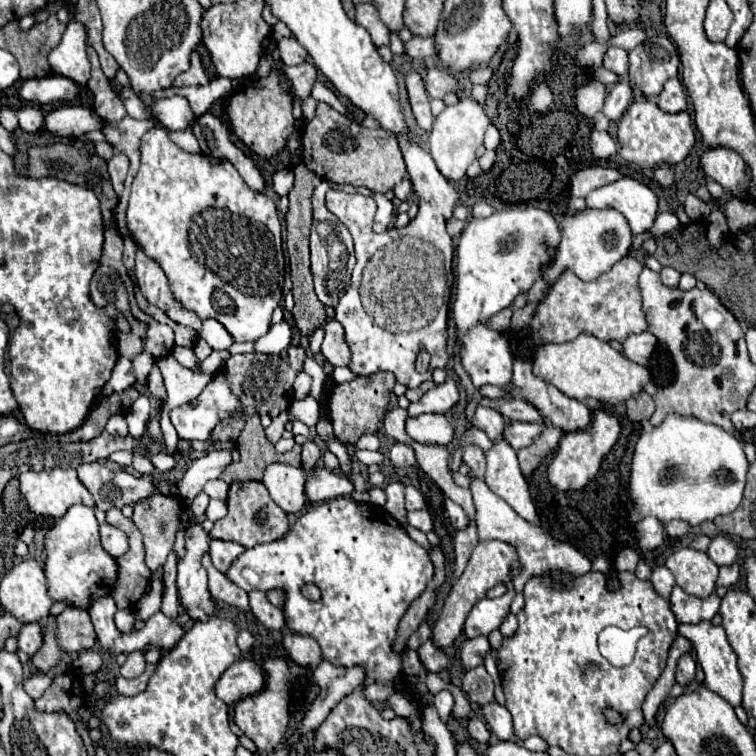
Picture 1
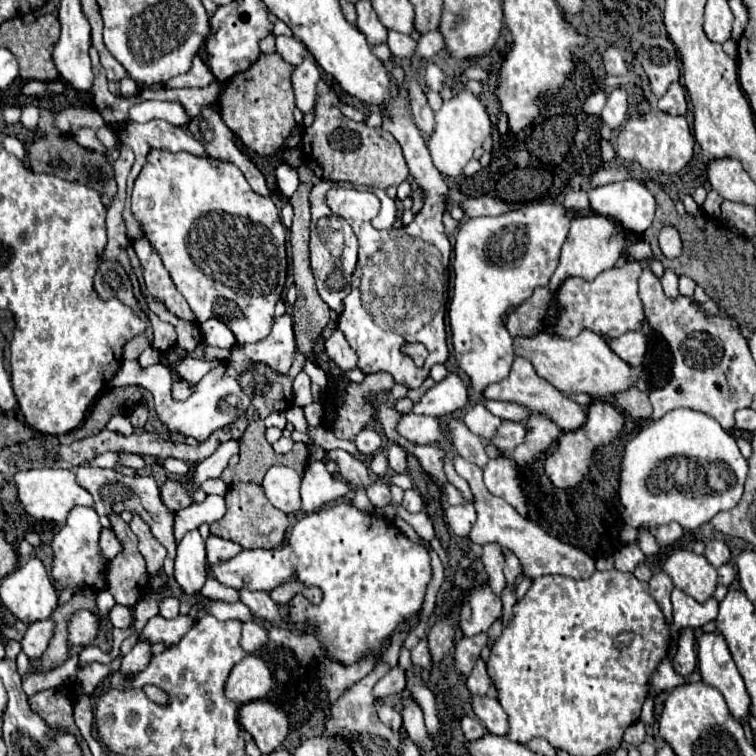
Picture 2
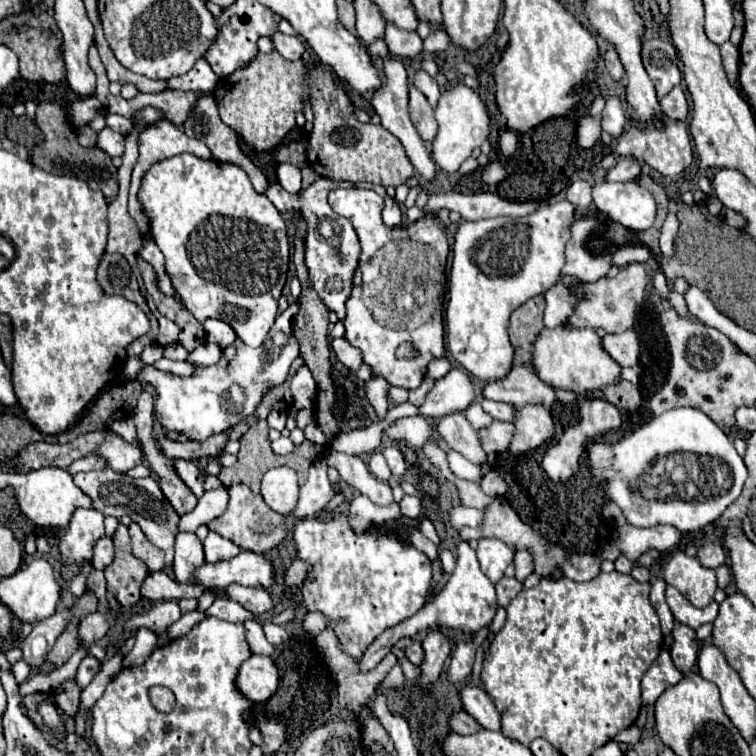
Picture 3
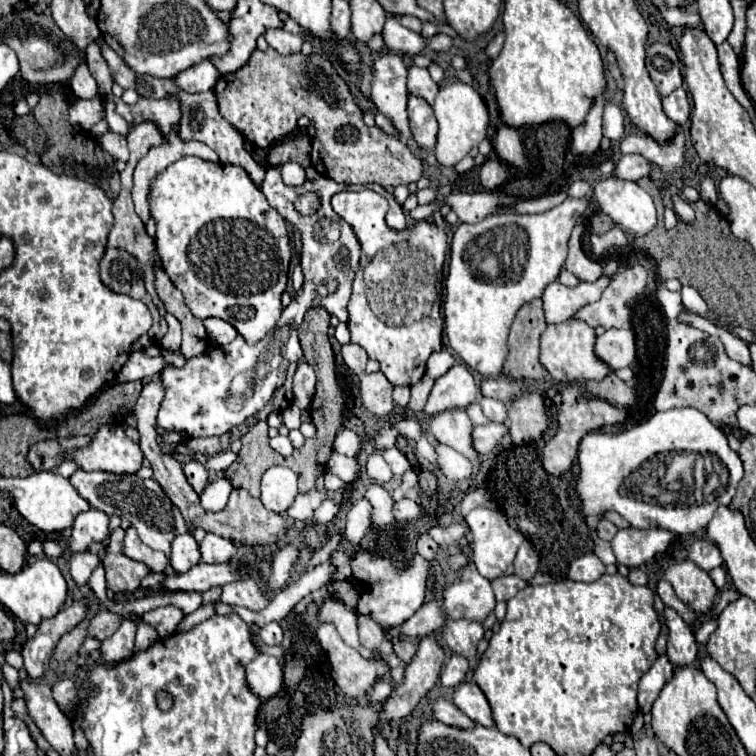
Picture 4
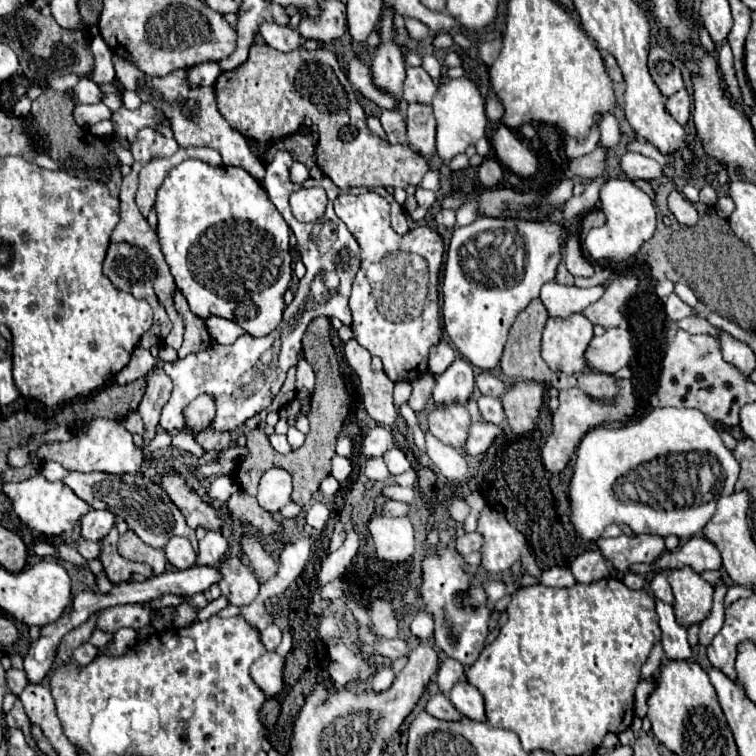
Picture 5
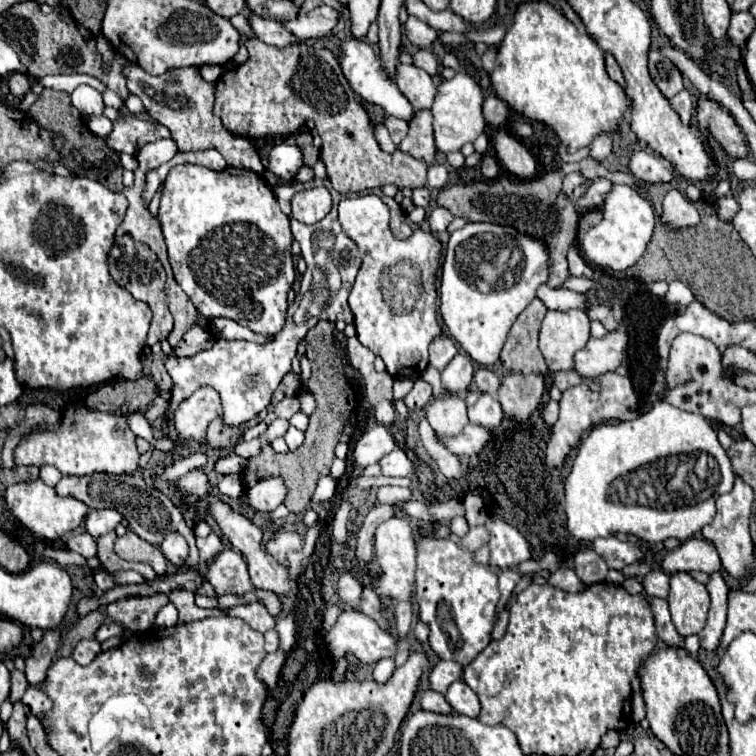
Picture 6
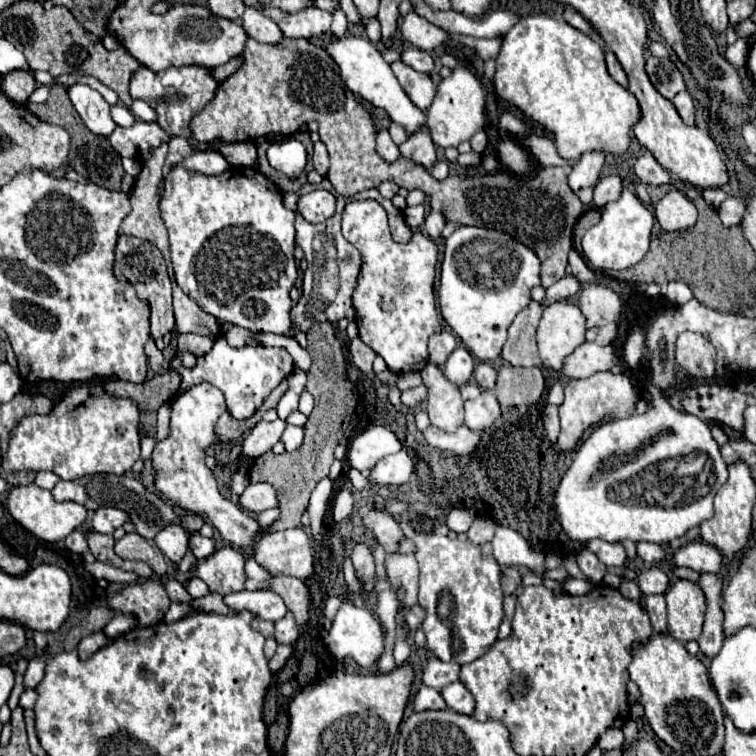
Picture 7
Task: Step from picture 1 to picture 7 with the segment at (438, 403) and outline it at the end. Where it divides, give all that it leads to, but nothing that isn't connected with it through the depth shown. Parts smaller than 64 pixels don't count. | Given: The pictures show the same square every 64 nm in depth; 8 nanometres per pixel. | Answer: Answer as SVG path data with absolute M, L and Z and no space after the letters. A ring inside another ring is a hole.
M458 346L444 364L444 376L454 384L462 386L470 380L472 372L474 372L474 356L468 352L466 346Z

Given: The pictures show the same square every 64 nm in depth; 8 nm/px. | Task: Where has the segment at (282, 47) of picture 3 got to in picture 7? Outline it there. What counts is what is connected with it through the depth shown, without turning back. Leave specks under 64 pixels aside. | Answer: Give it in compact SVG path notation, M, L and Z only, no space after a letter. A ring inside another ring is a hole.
M246 8L240 20L242 20L242 26L246 28L248 36L258 40L258 42L276 44L282 40L280 28L270 18L266 18L262 12L258 12L254 8Z

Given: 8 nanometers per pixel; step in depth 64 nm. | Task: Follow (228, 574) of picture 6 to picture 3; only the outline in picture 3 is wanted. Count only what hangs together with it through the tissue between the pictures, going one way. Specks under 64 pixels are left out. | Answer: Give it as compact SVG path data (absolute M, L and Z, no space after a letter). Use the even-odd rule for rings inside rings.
M230 584L226 588L226 596L228 600L238 602L240 606L244 606L246 610L250 610L252 614L260 614L266 612L274 606L270 594L264 588L252 588L252 586L240 586L240 584Z

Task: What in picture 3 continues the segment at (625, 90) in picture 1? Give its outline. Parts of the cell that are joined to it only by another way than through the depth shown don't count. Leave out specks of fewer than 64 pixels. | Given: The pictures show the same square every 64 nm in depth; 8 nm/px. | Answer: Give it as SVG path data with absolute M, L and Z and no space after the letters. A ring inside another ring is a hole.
M612 96L606 100L606 108L602 112L602 130L610 136L618 138L624 132L626 126L626 112L618 96Z

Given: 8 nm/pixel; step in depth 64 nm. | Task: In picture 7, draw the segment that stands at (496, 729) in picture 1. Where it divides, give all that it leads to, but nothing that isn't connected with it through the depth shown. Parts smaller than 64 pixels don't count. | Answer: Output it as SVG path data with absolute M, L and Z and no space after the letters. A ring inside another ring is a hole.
M460 680L444 686L440 694L442 694L446 706L452 708L454 712L458 712L458 714L472 714L472 710L474 710L474 698L472 698L468 688Z

